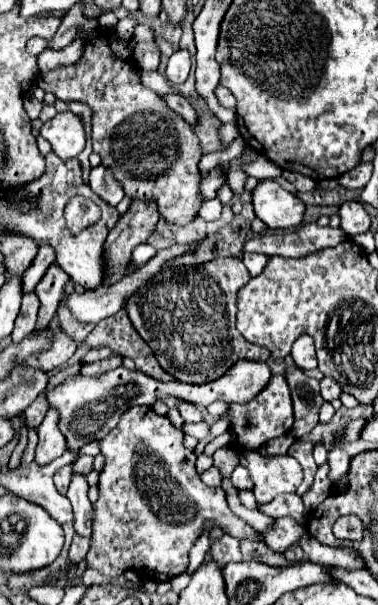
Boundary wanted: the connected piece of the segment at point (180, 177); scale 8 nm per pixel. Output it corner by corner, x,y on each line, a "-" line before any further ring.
98,28
84,46
82,58
68,66
68,68
58,68
48,74
42,74
40,80
36,82
44,92
54,92
56,98
60,100
82,100
94,110
92,118
92,142
94,142
94,152
100,154
102,166
112,170
114,178
122,184
126,196
132,200
150,200
156,202
160,216
172,224
172,226
188,226
196,216
198,210
204,202
200,196
200,182
202,174
198,170
198,162
202,158
202,148
200,142
192,130
192,126
178,116
174,110
170,110
164,100
152,92
146,90
136,72
136,64
132,60
132,44
130,42
120,42
114,34
114,30

